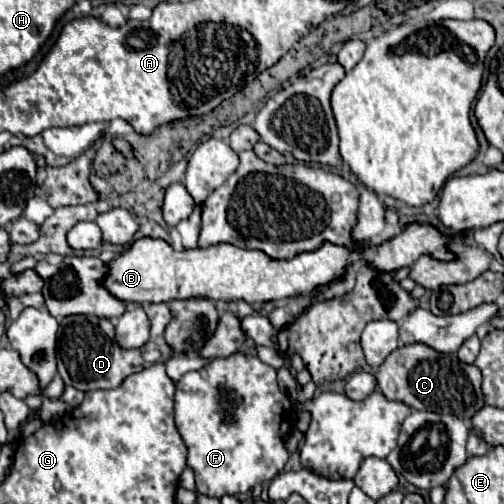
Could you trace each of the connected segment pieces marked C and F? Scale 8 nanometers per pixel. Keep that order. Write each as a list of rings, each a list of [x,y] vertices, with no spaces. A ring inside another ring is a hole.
[[[409,344],[393,350],[375,376],[381,392],[387,398],[405,402],[417,410],[473,418],[485,406],[481,370],[475,364],[459,362],[457,354],[443,354],[425,344]]]
[[[239,350],[227,358],[219,358],[219,370],[193,370],[177,382],[175,424],[189,450],[187,466],[195,472],[197,492],[209,498],[221,498],[223,494],[249,492],[255,484],[269,482],[283,470],[289,458],[285,436],[291,428],[289,424],[295,424],[295,410],[287,394],[279,390],[277,370],[261,362],[257,356],[249,356],[245,350]]]

